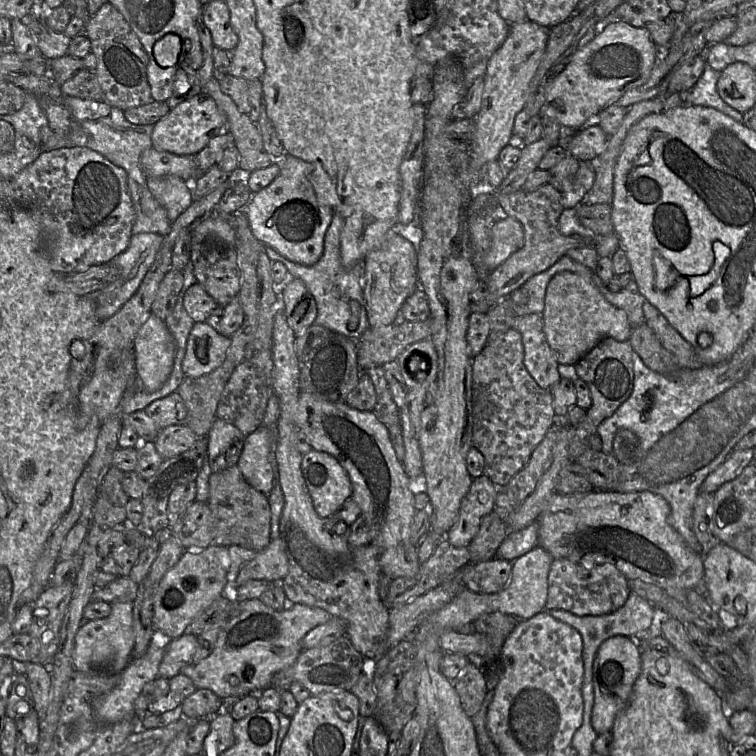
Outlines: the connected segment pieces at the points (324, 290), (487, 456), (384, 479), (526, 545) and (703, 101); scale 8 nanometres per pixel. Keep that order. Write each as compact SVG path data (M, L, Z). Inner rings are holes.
M334 214L332 222L325 234L323 254L321 258L311 266L292 262L269 246L264 246L264 248L266 255L272 262L279 261L283 263L288 271L288 277L300 279L314 297L317 304L317 316L314 324L325 327L333 332L343 334L357 342L361 338L363 332L350 331L344 325L346 325L346 322L349 320L349 302L355 300L359 302L360 305L364 305L362 295L364 290L364 261L349 268L342 265L340 237L343 226L344 219L340 215Z
M509 329L501 335L490 335L482 351L472 359L472 446L478 449L484 457L484 474L498 488L504 488L509 481L528 463L532 452L543 440L549 428L556 422L557 416L553 408L553 399L550 391L542 389L531 377L524 365L524 348L521 334Z
M300 392L294 416L296 430L305 433L312 449L333 456L346 471L352 485L351 498L358 504L369 527L370 544L380 550L382 573L391 579L415 577L420 571L417 548L410 542L410 528L416 514L414 493L409 489L410 479L397 458L386 425L375 411L361 411L346 402L328 402L308 392Z
M535 520L527 527L511 532L504 539L496 552L496 558L514 561L520 556L528 553L538 544L539 524Z
M707 63L704 71L695 85L686 93L684 105L712 107L742 123L743 113L730 107L720 97L717 91L717 82L720 72L713 70Z

